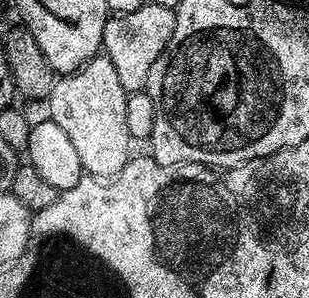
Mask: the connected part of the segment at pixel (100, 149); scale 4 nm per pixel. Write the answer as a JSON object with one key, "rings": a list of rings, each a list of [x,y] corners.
{"rings":[[[96,55],[90,61],[86,61],[75,73],[60,76],[55,82],[53,91],[45,99],[45,106],[49,112],[50,120],[57,123],[57,127],[65,130],[69,135],[77,156],[81,159],[81,167],[84,174],[92,177],[112,177],[125,167],[125,163],[133,156],[133,139],[129,135],[129,127],[125,124],[125,103],[129,94],[125,87],[121,87],[121,78],[117,75],[113,63],[105,55]]]}

